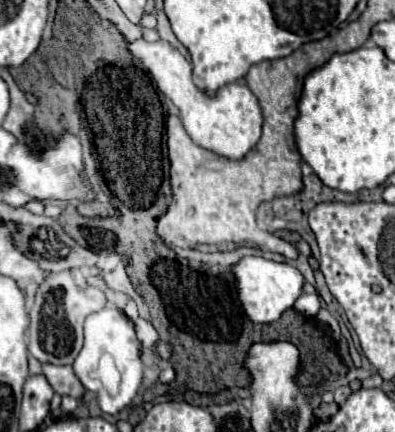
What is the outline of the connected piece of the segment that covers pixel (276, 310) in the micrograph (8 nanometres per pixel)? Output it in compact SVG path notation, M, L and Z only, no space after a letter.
M246 256L232 268L232 274L236 276L236 282L238 282L238 296L240 296L242 308L252 322L264 324L264 322L278 320L302 296L304 276L300 274L300 270L296 270L290 264L272 262L260 256Z

